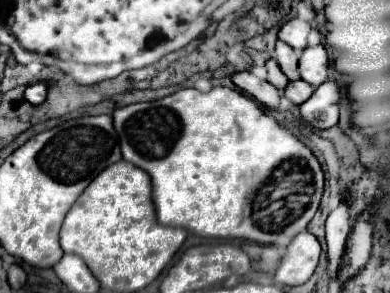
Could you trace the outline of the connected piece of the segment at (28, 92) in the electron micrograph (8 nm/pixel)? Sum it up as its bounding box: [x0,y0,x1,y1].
[25,81,47,105]

